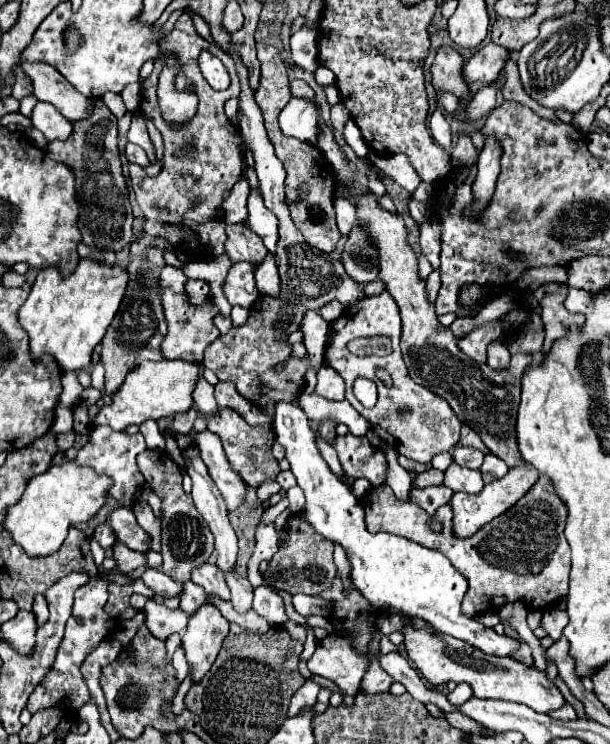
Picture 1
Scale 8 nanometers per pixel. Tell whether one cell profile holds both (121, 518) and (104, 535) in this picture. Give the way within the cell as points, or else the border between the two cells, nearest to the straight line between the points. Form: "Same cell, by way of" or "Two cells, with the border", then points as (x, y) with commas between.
Two cells, with the border (107, 522), (107, 524), (110, 524), (110, 527), (112, 527), (112, 529), (114, 530), (114, 533), (116, 533), (117, 540)

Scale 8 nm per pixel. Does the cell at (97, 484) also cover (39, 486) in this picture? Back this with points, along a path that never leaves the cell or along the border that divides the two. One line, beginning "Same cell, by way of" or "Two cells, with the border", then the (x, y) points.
Same cell, by way of (85, 492)

